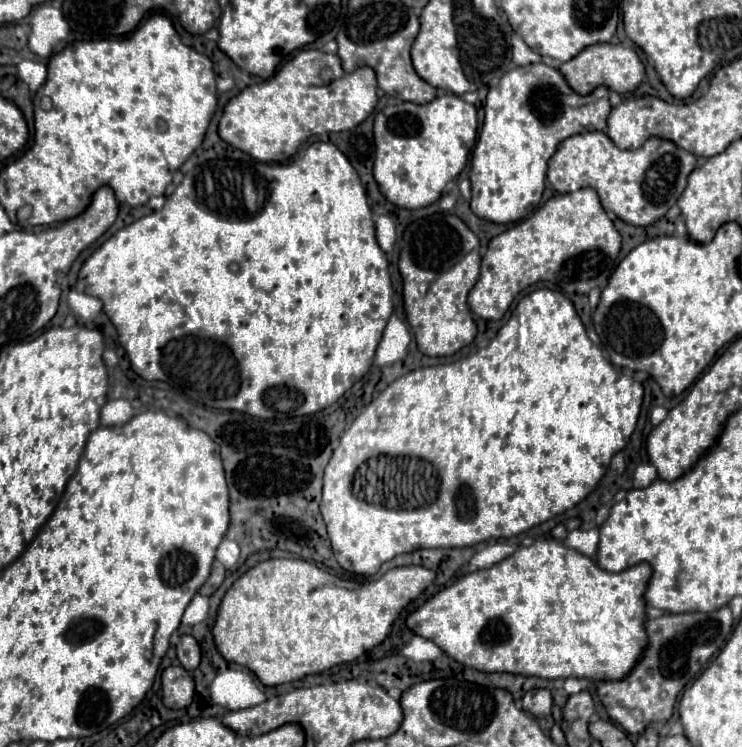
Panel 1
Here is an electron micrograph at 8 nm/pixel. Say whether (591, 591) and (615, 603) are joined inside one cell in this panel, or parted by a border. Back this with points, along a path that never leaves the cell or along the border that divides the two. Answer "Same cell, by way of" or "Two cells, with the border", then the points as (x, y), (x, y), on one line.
Same cell, by way of (602, 602)

